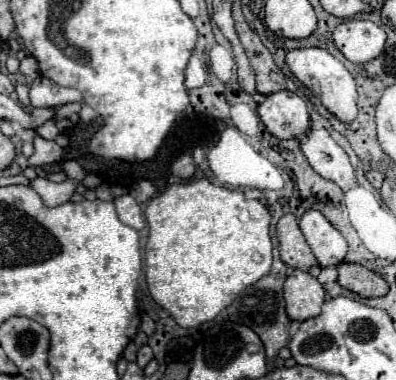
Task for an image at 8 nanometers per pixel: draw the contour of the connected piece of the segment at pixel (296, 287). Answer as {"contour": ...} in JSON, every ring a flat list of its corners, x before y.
{"contour":[[294,270,284,282,286,312,292,320,308,320,320,314,324,302,324,286,308,272]]}

